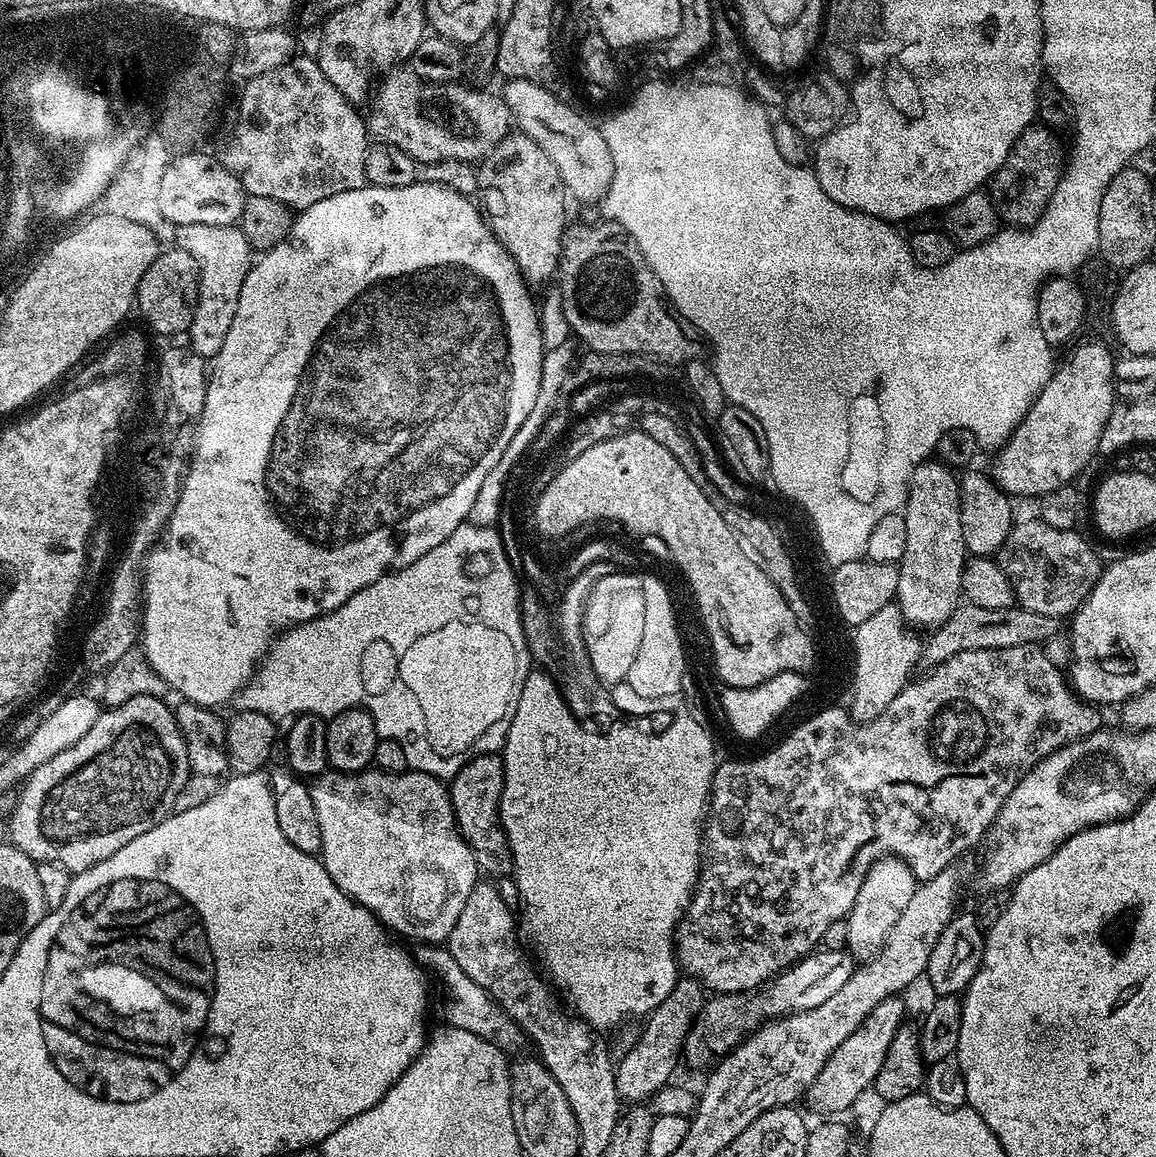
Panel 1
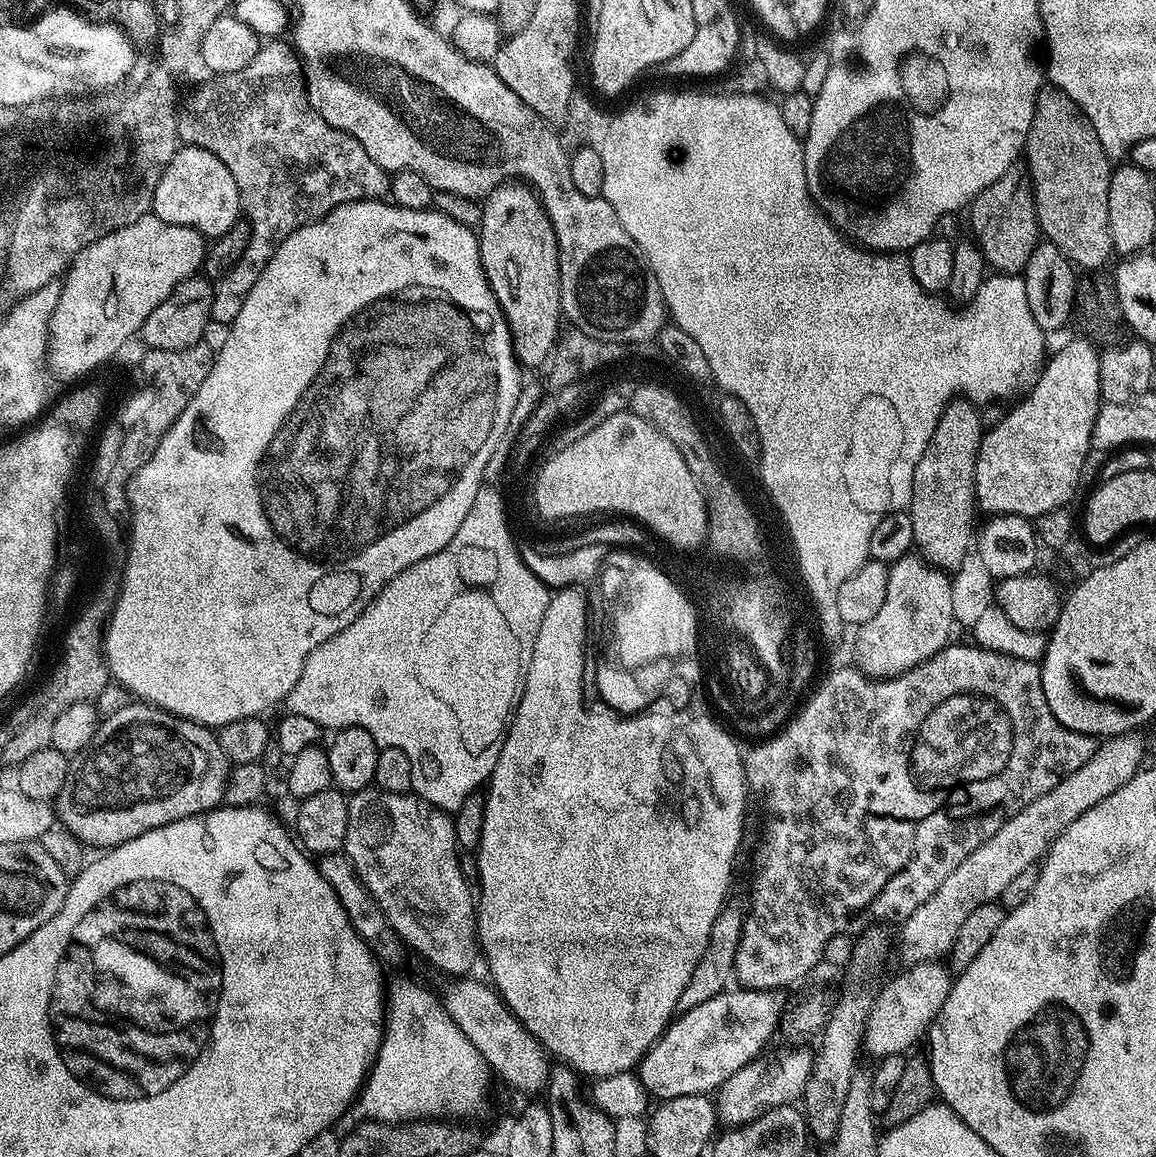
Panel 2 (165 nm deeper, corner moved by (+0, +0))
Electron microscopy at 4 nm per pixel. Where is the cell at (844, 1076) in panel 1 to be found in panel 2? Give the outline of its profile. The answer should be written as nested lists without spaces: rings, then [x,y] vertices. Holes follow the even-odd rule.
[[[943,963],[914,964],[903,969],[872,1001],[868,1029],[864,1031],[864,1048],[875,1058],[907,1053],[925,1039],[927,1030],[942,1010],[954,983],[954,976]]]

